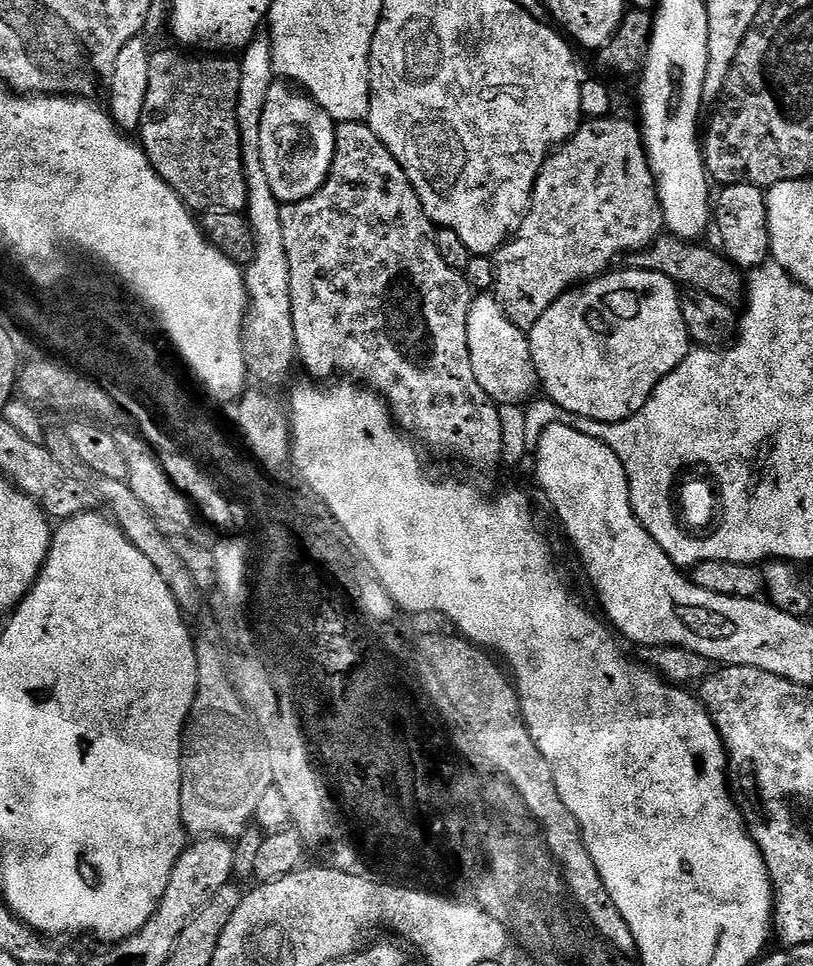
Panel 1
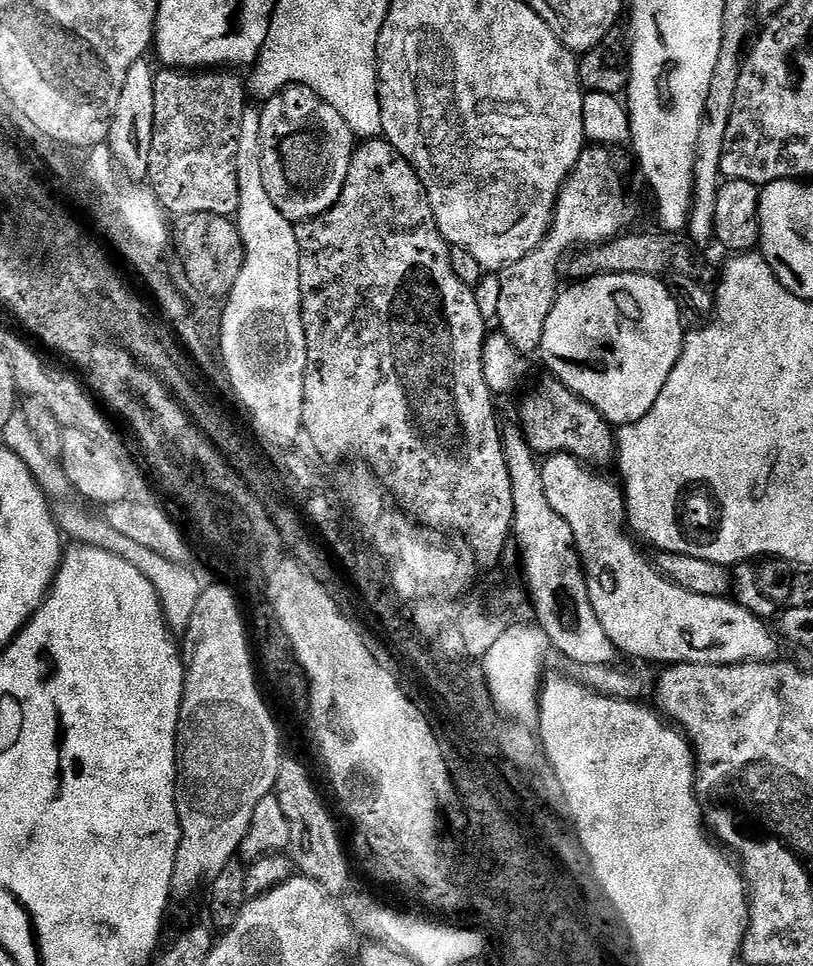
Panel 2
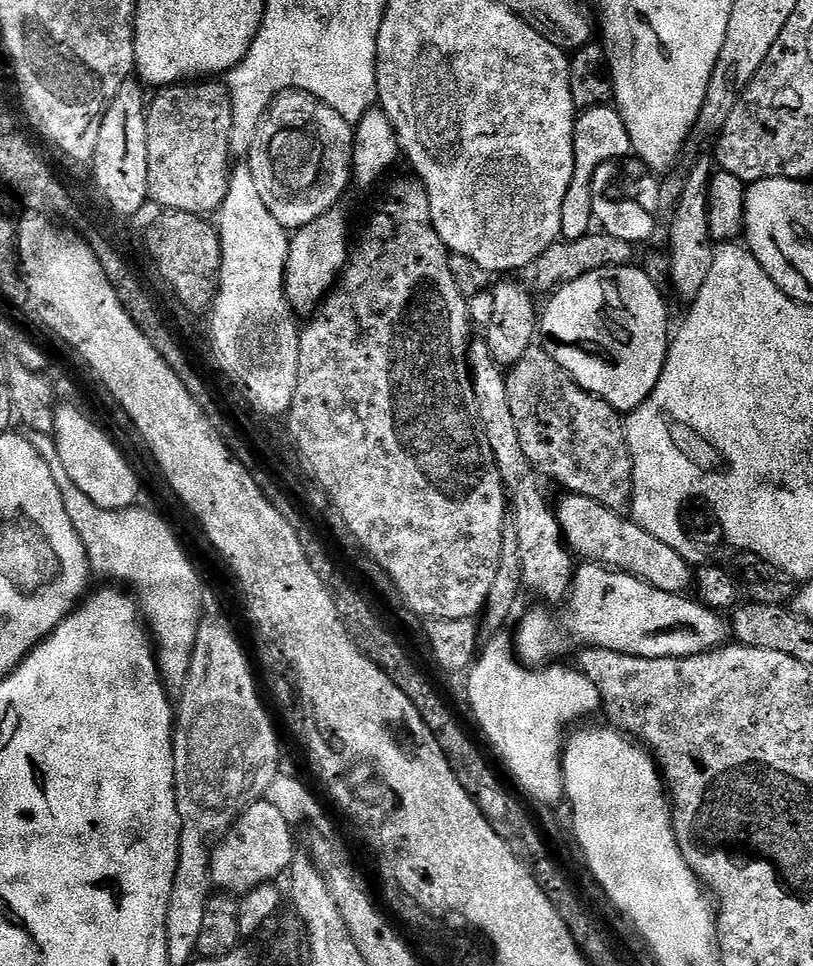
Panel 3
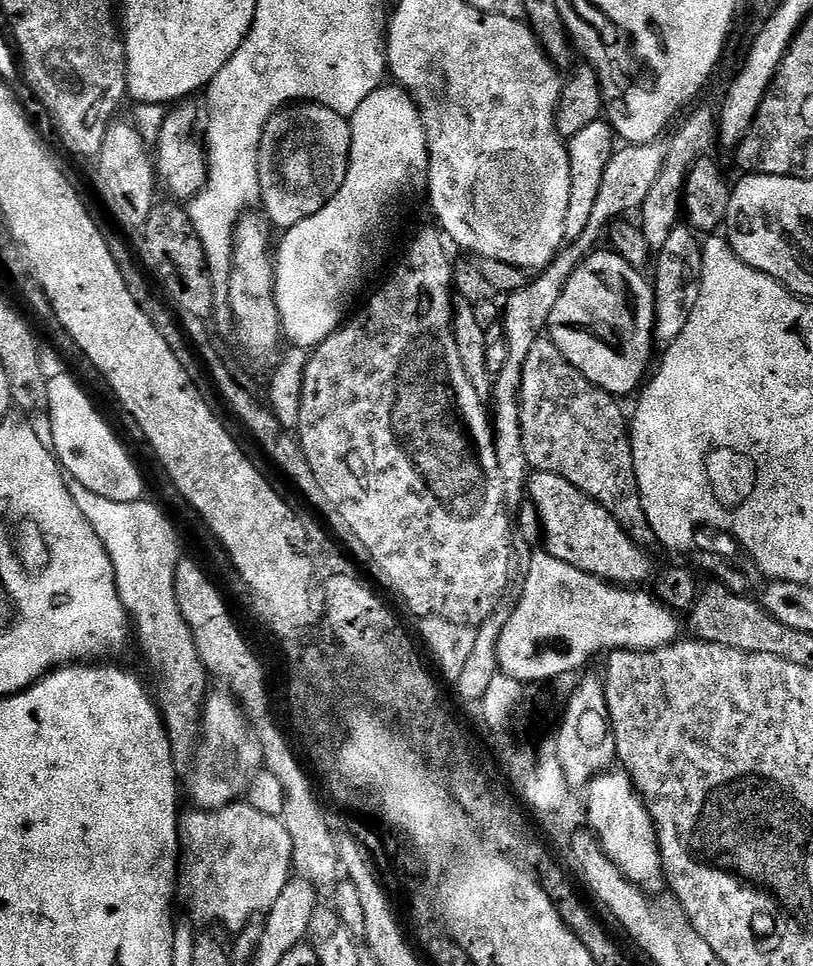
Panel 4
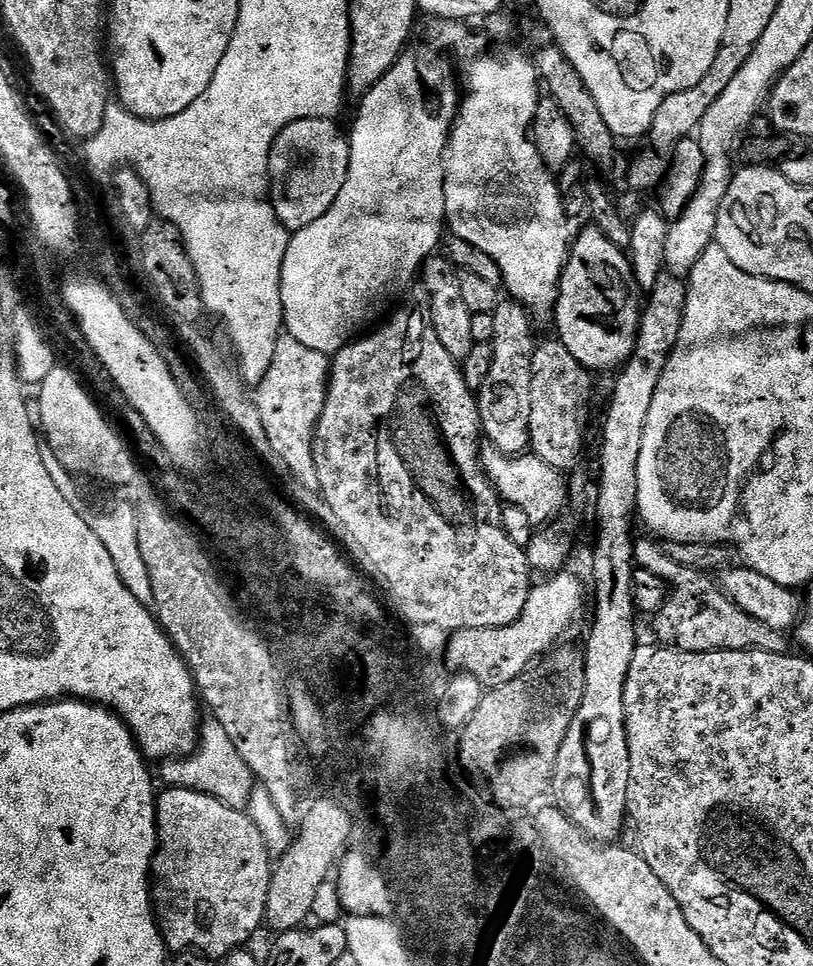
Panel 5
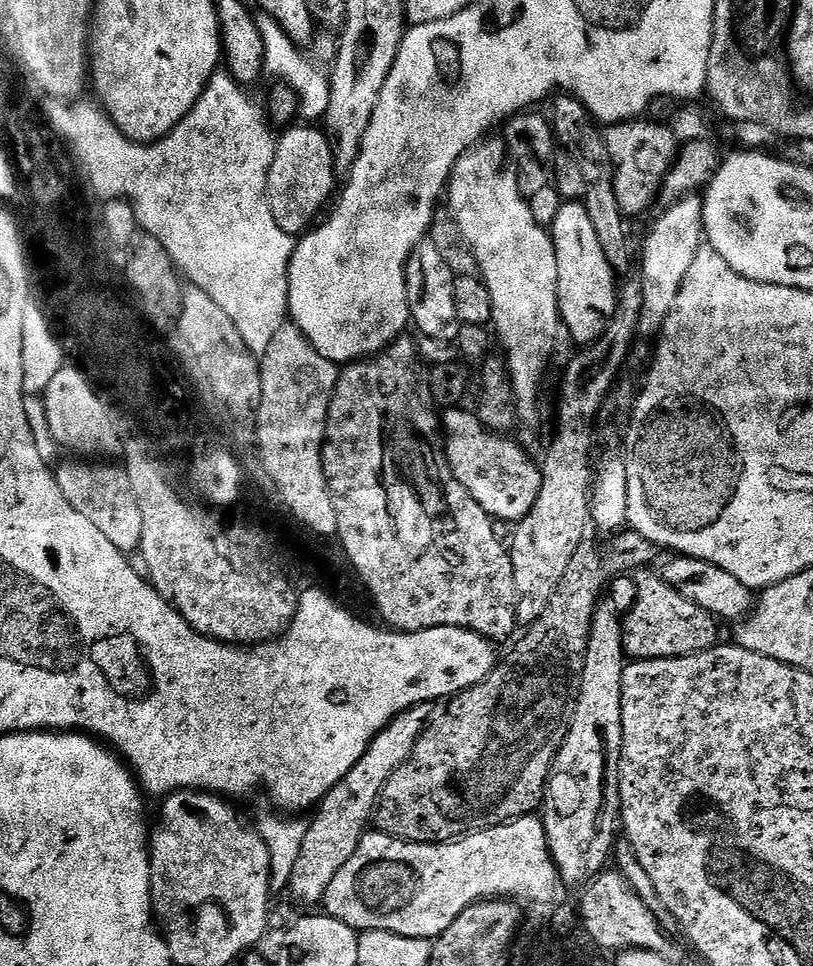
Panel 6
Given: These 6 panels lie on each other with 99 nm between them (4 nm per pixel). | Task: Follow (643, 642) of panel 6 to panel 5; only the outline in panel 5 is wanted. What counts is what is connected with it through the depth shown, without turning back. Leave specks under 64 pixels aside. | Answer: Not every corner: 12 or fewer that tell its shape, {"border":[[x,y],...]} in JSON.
{"border":[[655,539],[636,568],[670,589],[655,639],[683,652],[785,654],[789,637],[750,618],[709,573]]}

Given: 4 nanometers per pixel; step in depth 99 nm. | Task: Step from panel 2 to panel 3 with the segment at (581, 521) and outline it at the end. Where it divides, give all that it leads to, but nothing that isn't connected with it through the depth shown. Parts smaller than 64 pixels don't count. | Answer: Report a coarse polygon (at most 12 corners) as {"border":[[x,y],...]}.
{"border":[[581,565],[561,612],[514,635],[523,663],[581,646],[638,658],[702,654],[729,621],[699,599]]}

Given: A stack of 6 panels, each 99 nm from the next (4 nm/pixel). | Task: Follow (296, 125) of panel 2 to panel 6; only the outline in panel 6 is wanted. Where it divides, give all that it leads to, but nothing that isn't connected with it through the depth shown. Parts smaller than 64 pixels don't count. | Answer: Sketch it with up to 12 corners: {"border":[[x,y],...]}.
{"border":[[289,127],[268,171],[274,218],[293,238],[333,199],[332,147]]}

